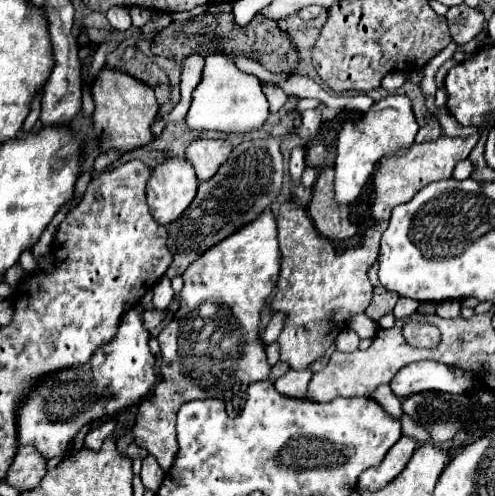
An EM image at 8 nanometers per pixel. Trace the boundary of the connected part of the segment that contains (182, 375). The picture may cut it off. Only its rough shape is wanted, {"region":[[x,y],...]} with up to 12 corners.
{"region":[[272,209],[184,271],[136,443],[164,471],[176,413],[270,375]]}

